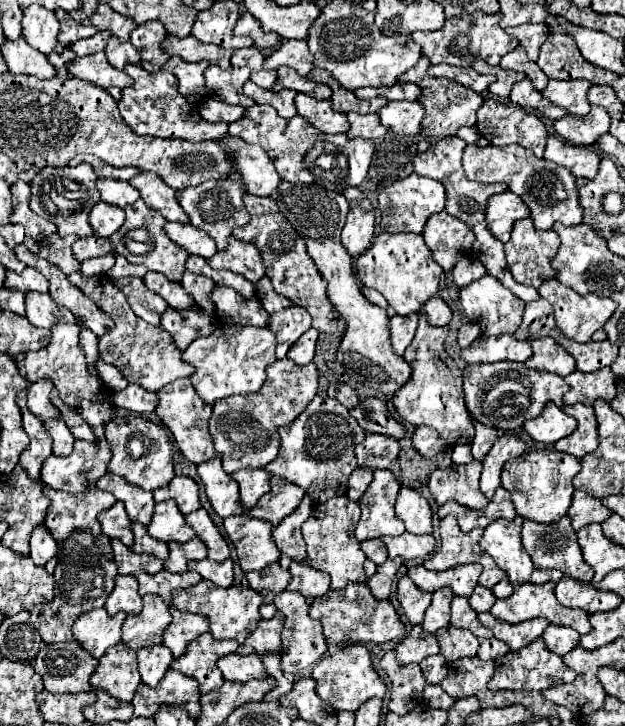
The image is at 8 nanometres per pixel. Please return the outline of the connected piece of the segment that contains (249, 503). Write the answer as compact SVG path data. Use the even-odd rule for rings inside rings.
M238 470L232 478L240 484L240 502L246 510L250 510L270 490L270 472L266 470Z

